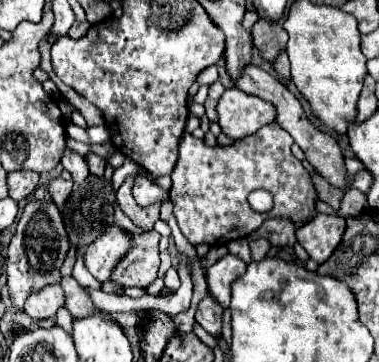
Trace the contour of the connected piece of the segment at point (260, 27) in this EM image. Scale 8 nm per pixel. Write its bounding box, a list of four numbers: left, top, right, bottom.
[251,19,287,61]

